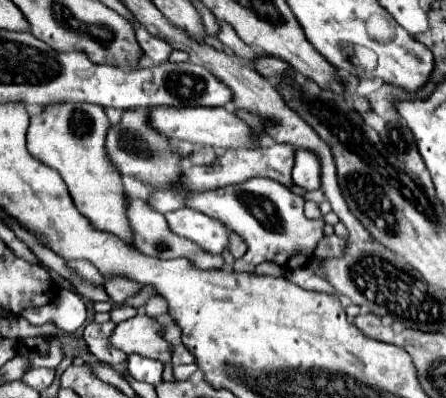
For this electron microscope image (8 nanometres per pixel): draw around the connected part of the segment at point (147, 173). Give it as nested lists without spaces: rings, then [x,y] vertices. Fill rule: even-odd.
[[[147,111],[123,113],[121,123],[107,133],[107,153],[121,175],[133,175],[151,187],[167,187],[179,177],[179,157],[169,151],[169,141],[147,125]]]

